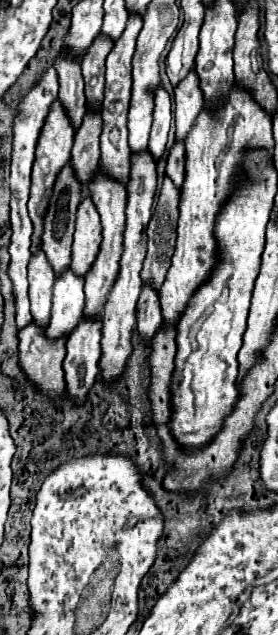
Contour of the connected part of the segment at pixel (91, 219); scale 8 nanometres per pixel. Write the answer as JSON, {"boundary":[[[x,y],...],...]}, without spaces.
{"boundary":[[[86,196],[78,206],[78,220],[72,244],[72,268],[78,276],[86,276],[94,256],[98,256],[98,248],[102,242],[102,224],[98,220],[98,212],[94,202]]]}

